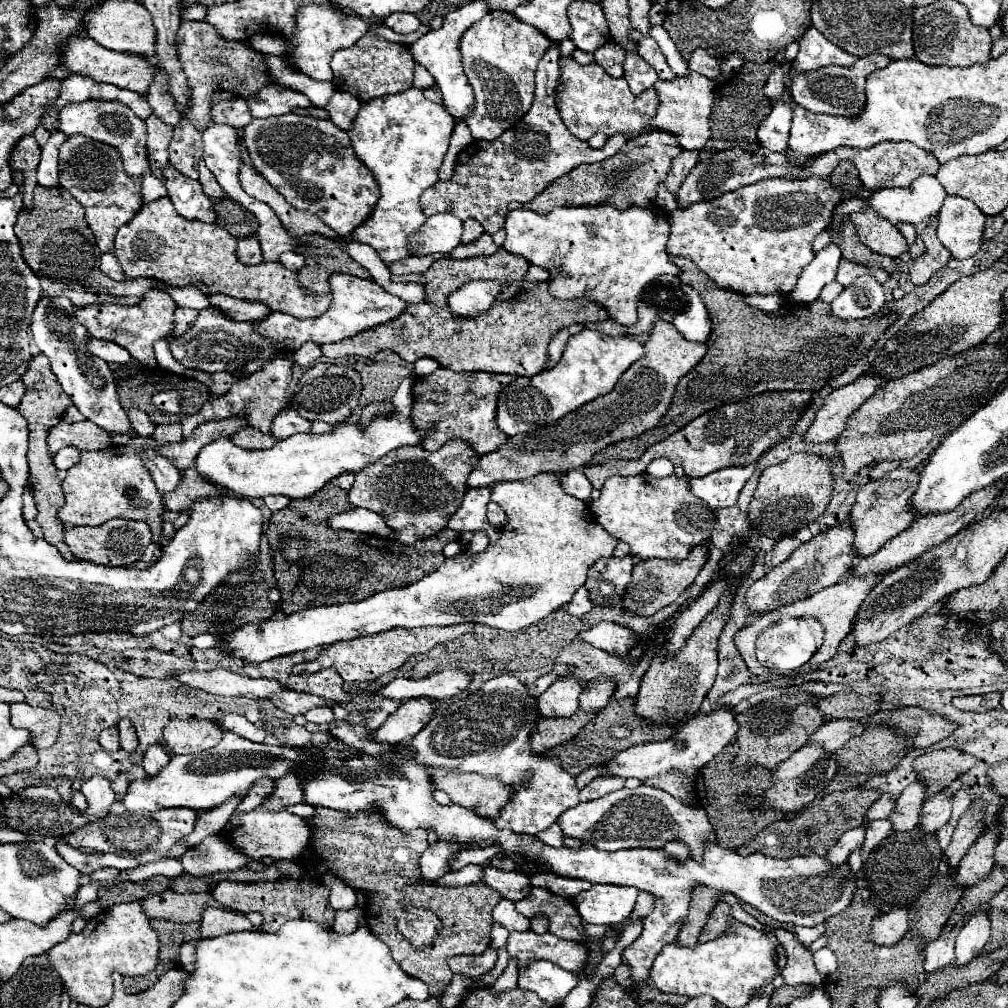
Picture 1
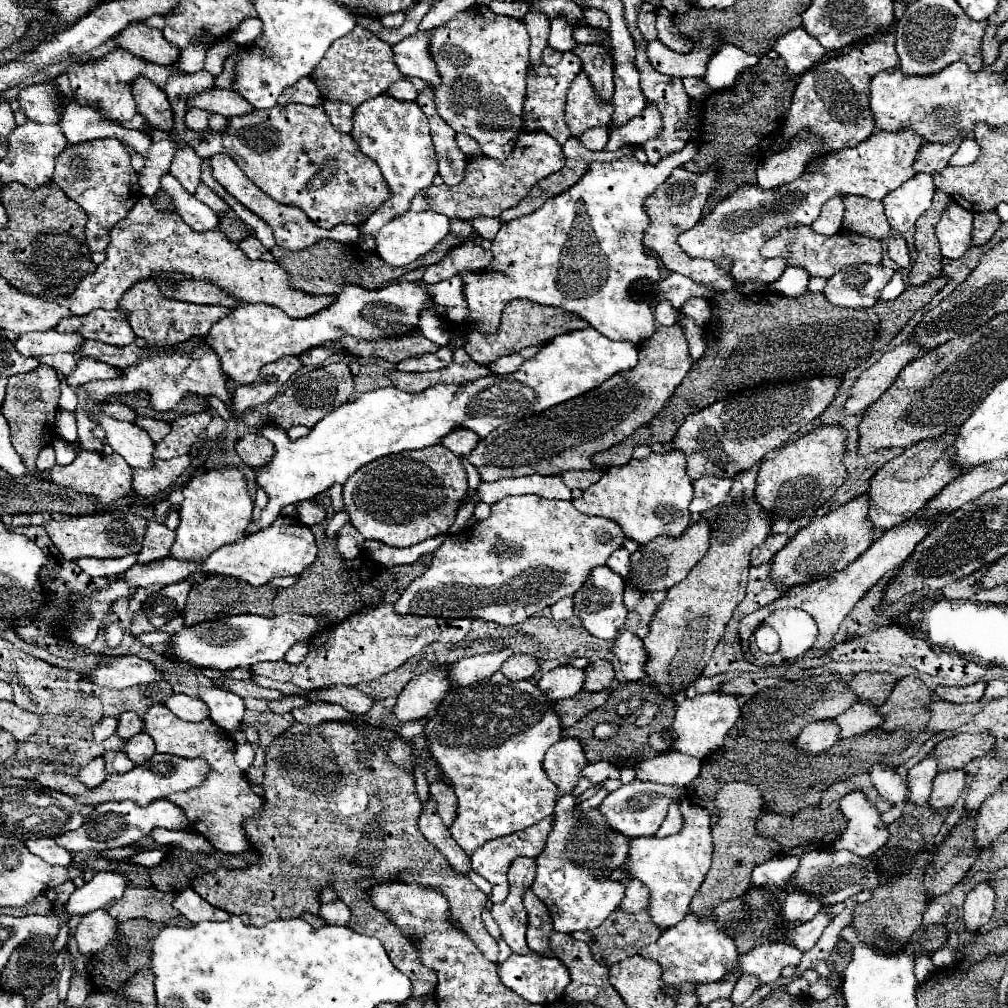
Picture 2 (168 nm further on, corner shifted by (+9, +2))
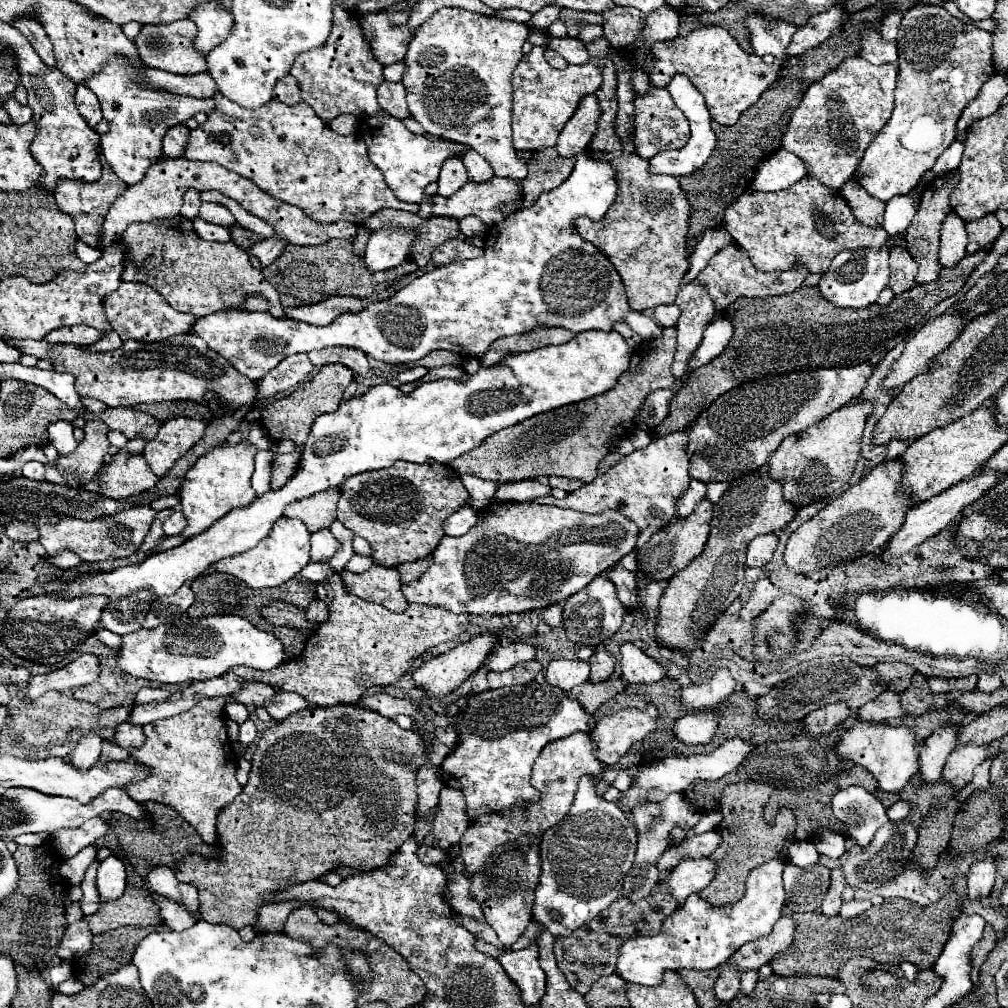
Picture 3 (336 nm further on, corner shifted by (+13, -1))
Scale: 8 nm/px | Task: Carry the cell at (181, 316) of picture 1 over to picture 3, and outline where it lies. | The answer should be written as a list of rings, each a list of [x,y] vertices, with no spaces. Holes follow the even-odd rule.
[[[125,281],[117,291],[113,291],[113,295],[109,295],[109,299],[105,299],[105,315],[113,331],[117,331],[123,341],[135,339],[143,343],[169,339],[177,333],[189,333],[197,321],[195,315],[175,311],[153,287],[145,283],[125,283]]]

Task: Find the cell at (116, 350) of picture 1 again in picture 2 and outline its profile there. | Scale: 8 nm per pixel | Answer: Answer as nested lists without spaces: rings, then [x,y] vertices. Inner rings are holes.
[[[49,330],[49,332],[27,332],[19,336],[13,344],[21,356],[37,358],[43,354],[57,354],[57,352],[75,354],[83,346],[83,338],[75,334],[61,334],[57,330]]]

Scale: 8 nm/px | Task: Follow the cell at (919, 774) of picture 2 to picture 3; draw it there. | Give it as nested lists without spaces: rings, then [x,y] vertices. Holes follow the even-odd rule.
[[[941,727],[923,745],[919,745],[919,775],[923,783],[933,783],[941,777],[941,767],[955,749],[955,737],[957,727]]]

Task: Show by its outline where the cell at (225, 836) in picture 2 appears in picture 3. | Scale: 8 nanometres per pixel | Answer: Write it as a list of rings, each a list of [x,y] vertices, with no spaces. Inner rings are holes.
[[[205,699],[191,711],[145,725],[147,739],[143,747],[131,751],[131,757],[151,767],[151,775],[141,783],[129,785],[127,793],[139,803],[157,801],[173,807],[209,845],[219,843],[219,811],[241,793],[241,785],[235,779],[235,751],[223,727],[225,703],[225,699]]]

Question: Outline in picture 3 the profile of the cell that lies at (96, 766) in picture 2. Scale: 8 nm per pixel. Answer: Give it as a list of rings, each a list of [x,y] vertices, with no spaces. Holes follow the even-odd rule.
[[[97,733],[83,735],[75,747],[73,767],[81,773],[87,773],[99,761],[99,751],[101,751],[101,737]]]

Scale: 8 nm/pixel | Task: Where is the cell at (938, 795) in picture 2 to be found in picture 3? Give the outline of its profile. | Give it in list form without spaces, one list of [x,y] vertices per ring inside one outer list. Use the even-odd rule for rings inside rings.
[[[967,745],[955,749],[943,767],[943,781],[947,781],[953,787],[953,791],[959,791],[965,785],[969,785],[973,777],[973,769],[985,761],[987,749],[989,749],[987,745],[981,747]]]

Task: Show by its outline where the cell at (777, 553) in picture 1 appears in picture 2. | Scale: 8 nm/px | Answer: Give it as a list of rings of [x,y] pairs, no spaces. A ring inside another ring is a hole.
[[[771,534],[763,544],[753,548],[753,552],[751,552],[751,566],[759,566],[759,564],[769,562],[787,542],[789,542],[787,534]]]

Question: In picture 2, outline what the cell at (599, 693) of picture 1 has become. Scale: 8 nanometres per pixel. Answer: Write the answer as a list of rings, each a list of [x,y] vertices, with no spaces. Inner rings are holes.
[[[595,660],[585,668],[585,690],[599,692],[605,688],[611,688],[611,682],[615,678],[613,666],[609,660]]]

